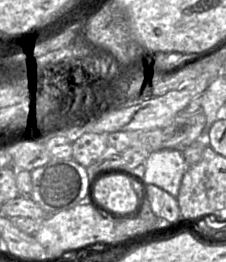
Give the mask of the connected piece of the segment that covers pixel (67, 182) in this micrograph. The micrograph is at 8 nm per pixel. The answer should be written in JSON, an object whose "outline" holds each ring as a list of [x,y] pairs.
{"outline":[[[52,159],[30,172],[33,184],[31,200],[46,212],[46,216],[68,210],[90,200],[93,173],[88,174],[87,168],[73,159]]]}

